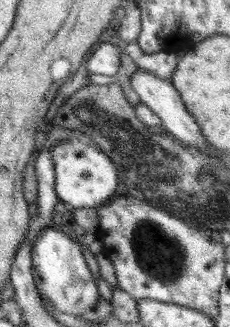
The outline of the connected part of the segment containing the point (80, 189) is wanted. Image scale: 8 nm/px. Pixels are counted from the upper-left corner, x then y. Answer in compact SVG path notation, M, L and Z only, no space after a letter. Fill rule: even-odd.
M68 138L48 150L55 169L55 190L60 201L69 208L99 207L108 201L118 185L117 167L106 154L85 138Z

